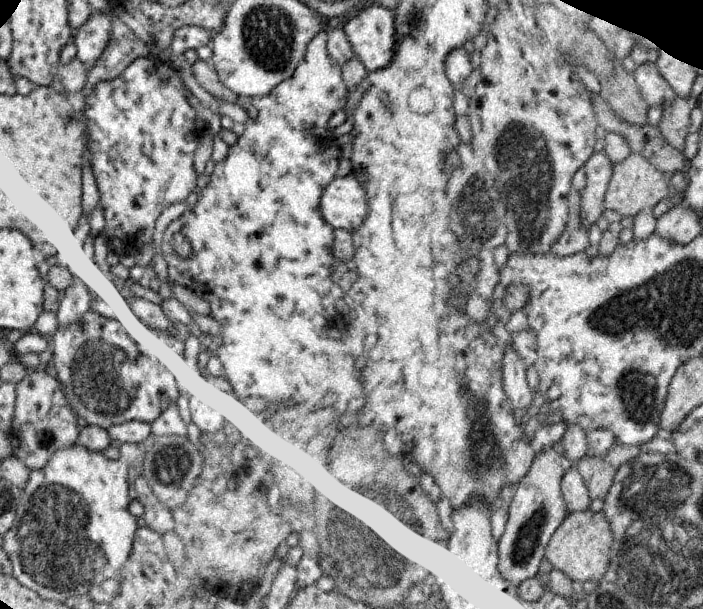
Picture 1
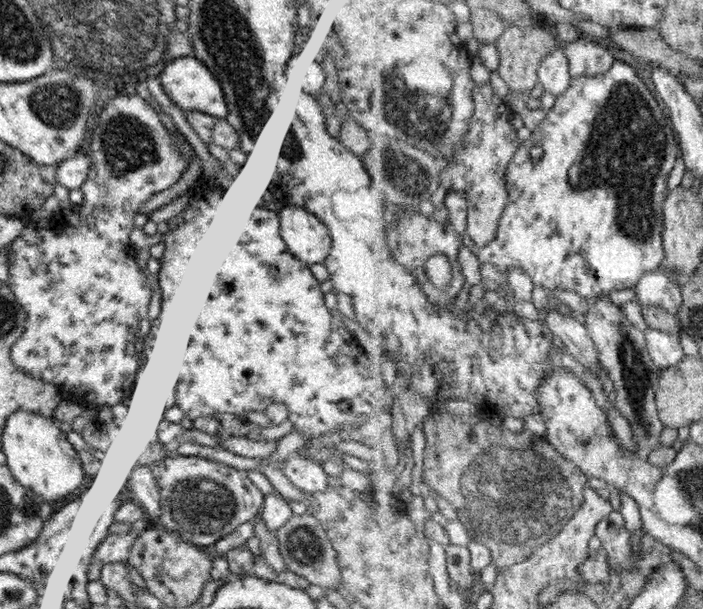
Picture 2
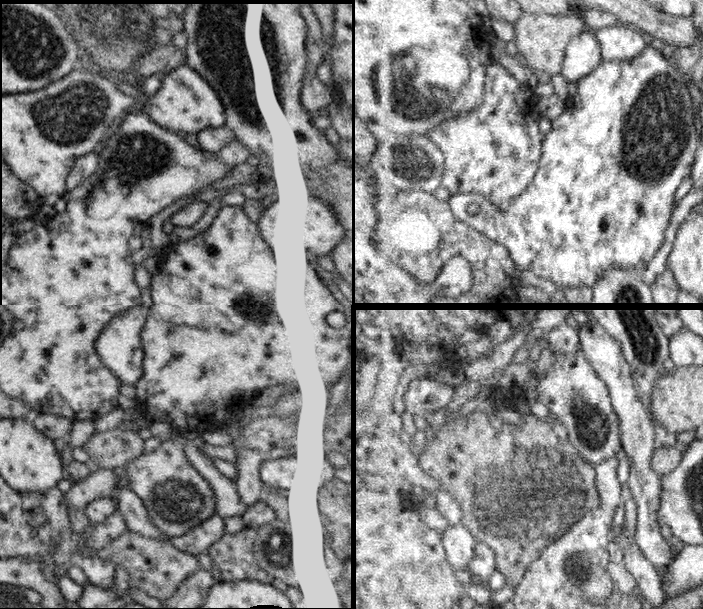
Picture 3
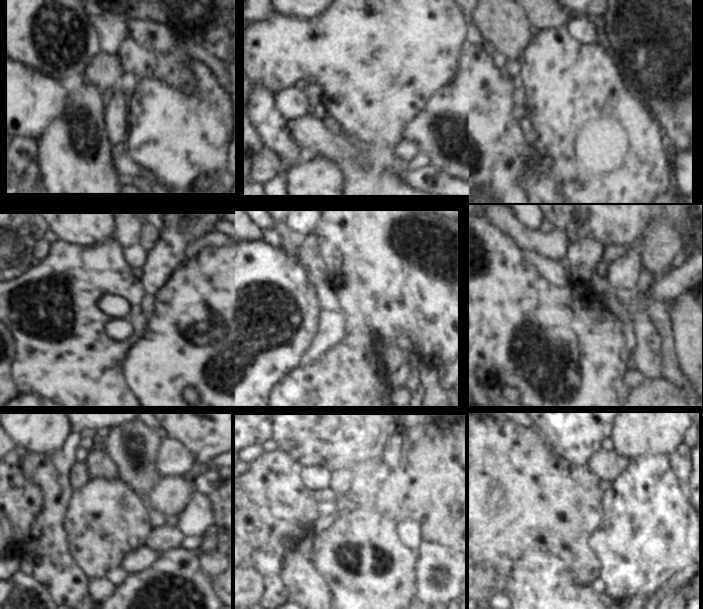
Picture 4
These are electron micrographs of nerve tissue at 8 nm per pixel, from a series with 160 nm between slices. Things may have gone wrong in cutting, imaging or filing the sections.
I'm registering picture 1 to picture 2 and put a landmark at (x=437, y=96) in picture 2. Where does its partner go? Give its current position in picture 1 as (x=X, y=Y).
(x=545, y=165)

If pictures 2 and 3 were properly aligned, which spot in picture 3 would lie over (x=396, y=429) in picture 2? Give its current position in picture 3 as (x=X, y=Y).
(x=406, y=428)

